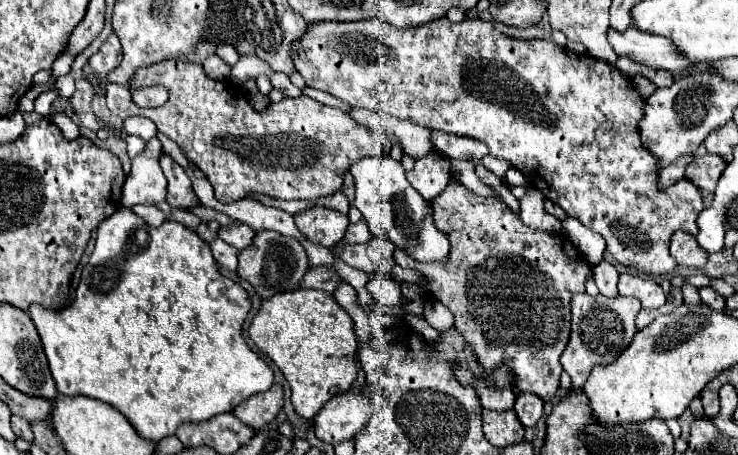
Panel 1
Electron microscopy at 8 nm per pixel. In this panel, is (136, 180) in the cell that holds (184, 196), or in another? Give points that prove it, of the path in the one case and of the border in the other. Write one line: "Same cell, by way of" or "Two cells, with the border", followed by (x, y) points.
Two cells, with the border (165, 154), (160, 158), (160, 166), (162, 167), (164, 176), (166, 176), (167, 180), (166, 201)

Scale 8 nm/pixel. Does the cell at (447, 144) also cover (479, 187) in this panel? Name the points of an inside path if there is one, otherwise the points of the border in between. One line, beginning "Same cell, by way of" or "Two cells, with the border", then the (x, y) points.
Two cells, with the border (451, 159), (472, 161), (476, 166)

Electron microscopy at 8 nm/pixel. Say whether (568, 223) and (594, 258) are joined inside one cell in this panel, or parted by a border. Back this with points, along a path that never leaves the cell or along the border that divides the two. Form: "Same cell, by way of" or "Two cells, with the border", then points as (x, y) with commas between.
Same cell, by way of (593, 253)

